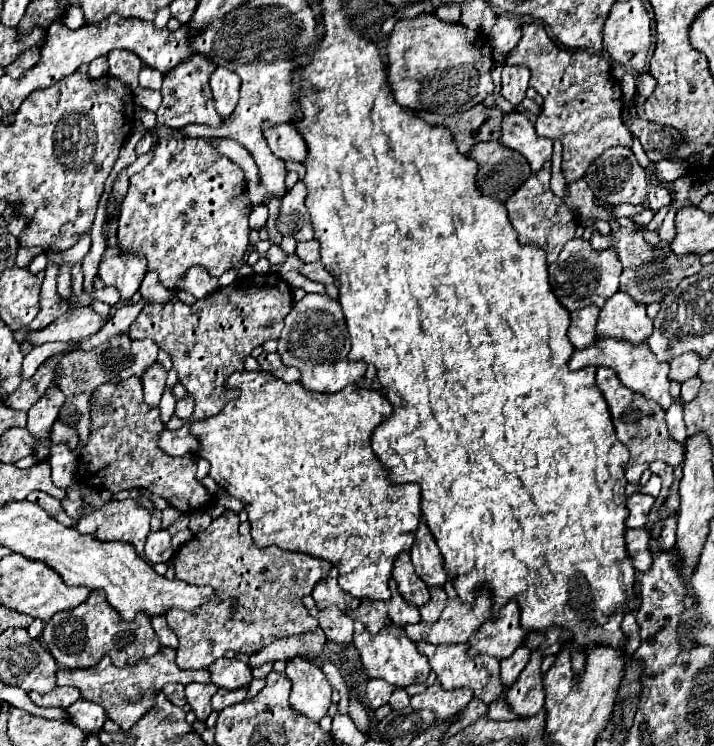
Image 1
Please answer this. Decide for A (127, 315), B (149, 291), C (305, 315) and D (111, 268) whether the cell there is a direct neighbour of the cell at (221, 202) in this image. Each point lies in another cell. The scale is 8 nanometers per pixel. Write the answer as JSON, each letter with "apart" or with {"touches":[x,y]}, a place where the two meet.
{"A":"apart","B":{"touches":[160,281]},"C":"apart","D":{"touches":[138,256]}}

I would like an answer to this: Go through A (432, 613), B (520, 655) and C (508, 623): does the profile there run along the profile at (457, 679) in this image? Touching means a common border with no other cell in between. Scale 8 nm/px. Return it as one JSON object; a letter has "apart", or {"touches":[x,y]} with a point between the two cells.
{"A":"apart","B":{"touches":[500,677]},"C":{"touches":[479,654]}}

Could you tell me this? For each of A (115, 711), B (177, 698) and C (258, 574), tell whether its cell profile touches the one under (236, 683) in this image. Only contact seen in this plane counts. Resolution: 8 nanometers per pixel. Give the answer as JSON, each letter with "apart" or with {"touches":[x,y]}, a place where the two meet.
{"A":{"touches":[210,675]},"B":"apart","C":{"touches":[215,660]}}

